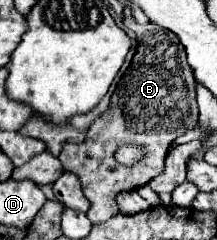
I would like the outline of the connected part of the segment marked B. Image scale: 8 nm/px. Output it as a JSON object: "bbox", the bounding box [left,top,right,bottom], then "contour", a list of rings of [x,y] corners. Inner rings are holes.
{"bbox":[60,23,198,223],"contour":[[[152,23],[148,25],[130,25],[130,29],[136,33],[136,53],[132,57],[130,67],[126,69],[126,73],[122,75],[120,83],[116,85],[114,93],[112,93],[112,107],[108,107],[88,129],[86,139],[76,145],[76,143],[66,143],[66,147],[60,153],[60,163],[64,167],[64,171],[70,171],[74,175],[80,177],[82,181],[82,189],[86,199],[90,201],[90,211],[86,213],[86,217],[92,223],[104,223],[110,217],[114,217],[118,213],[118,203],[116,203],[116,195],[120,195],[122,191],[132,191],[138,189],[142,185],[146,185],[150,179],[154,179],[158,173],[164,171],[164,161],[168,155],[168,147],[172,145],[172,141],[180,135],[184,135],[188,131],[188,117],[192,115],[192,125],[198,121],[198,105],[196,105],[196,81],[194,75],[190,71],[190,65],[186,61],[186,51],[182,47],[182,43],[178,41],[178,37],[174,37],[174,33],[162,29],[162,27],[154,27]],[[120,145],[138,145],[144,147],[146,151],[146,159],[136,161],[134,165],[126,167],[126,169],[116,169],[116,159],[114,153]]]}

